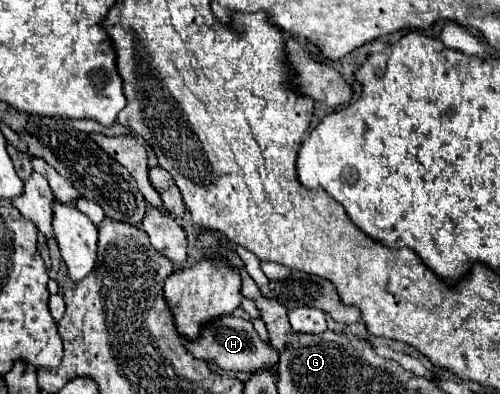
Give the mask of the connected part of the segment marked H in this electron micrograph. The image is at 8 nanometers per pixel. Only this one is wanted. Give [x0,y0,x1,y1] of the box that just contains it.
[186,315,278,375]

